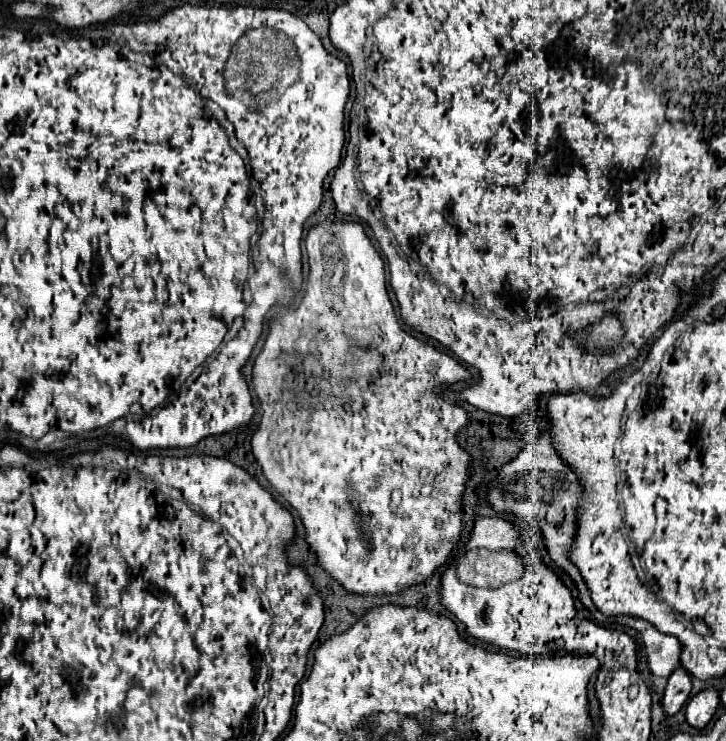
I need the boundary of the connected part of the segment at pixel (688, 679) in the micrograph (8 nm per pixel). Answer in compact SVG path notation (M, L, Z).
M680 666L678 670L674 670L674 674L668 678L668 686L664 690L664 712L666 714L676 714L684 702L688 700L692 690L692 676Z

